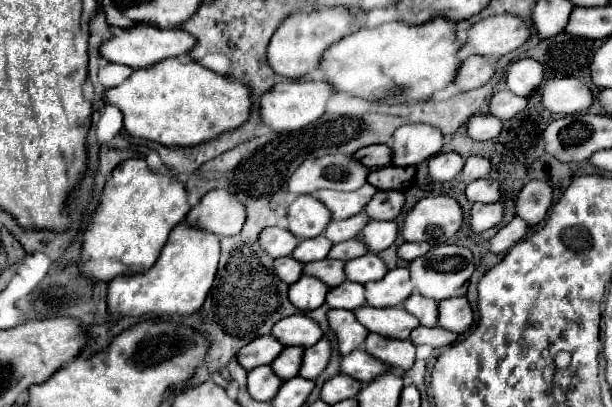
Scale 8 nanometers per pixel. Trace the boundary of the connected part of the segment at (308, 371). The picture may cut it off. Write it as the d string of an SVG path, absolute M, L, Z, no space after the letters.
M323 337L319 343L315 343L313 347L307 347L303 351L303 361L301 361L301 371L299 375L305 379L317 379L317 375L327 367L329 363L329 355L331 355L331 345L329 341Z

